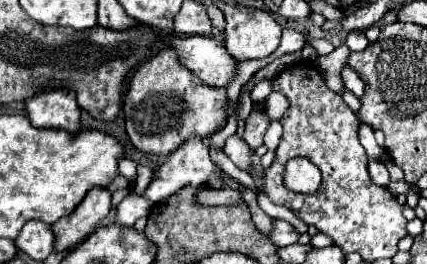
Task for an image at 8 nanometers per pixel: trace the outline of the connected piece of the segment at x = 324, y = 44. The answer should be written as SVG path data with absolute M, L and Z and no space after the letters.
M306 35L306 43L312 45L312 47L318 51L318 55L326 55L326 53L334 51L334 45L332 45L328 39L318 39L318 37Z

